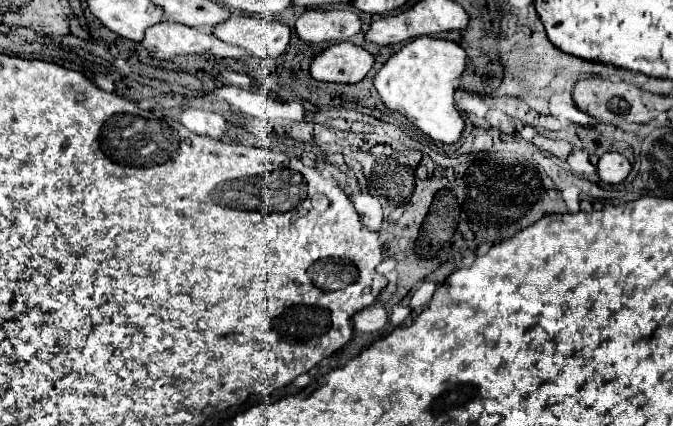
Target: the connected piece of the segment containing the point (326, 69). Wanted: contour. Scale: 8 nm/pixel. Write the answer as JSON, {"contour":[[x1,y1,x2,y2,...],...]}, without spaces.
{"contour":[[341,42,323,50,311,62,311,76,321,82,355,84,367,76,375,58,361,46]]}

